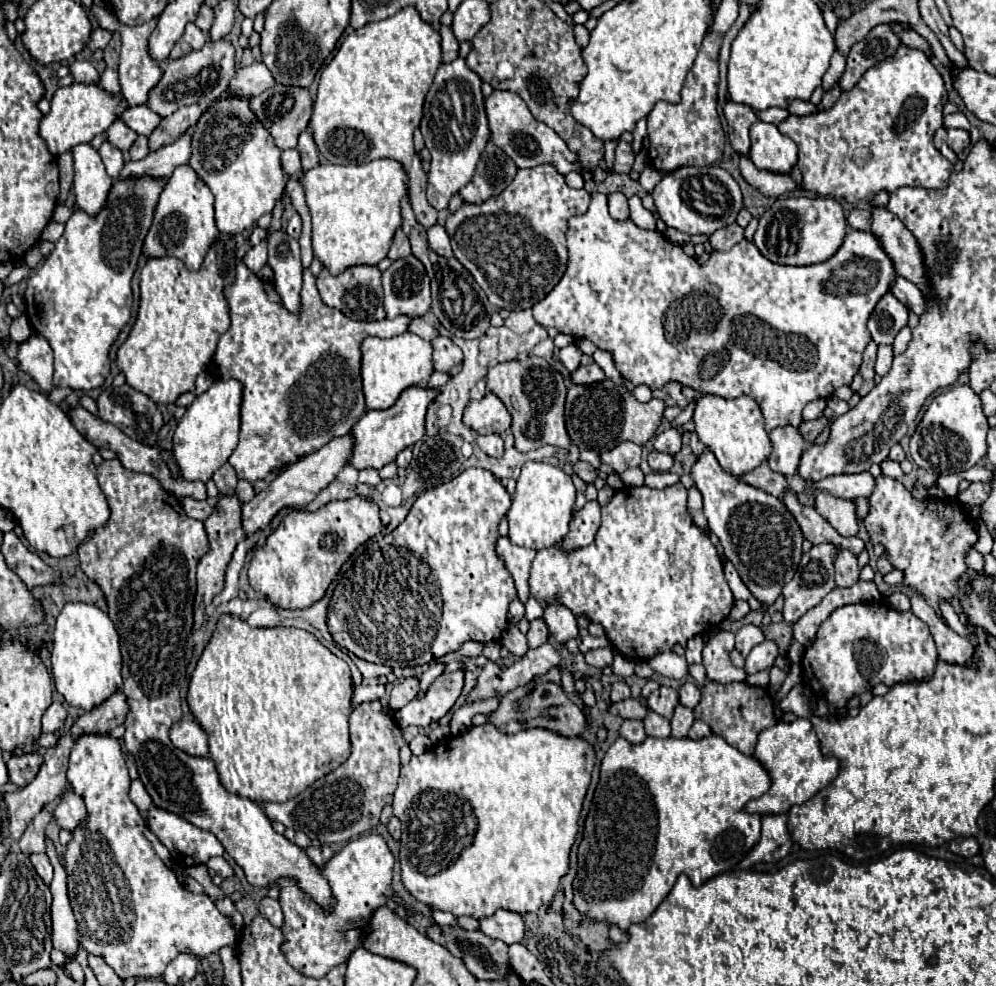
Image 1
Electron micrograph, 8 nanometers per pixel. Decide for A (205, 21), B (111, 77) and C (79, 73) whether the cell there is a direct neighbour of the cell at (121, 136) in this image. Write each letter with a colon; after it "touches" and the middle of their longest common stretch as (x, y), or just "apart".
A: apart
B: apart
C: apart

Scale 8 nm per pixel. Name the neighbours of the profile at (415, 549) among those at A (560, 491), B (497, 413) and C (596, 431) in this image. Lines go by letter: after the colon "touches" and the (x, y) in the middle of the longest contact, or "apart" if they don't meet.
A: touches (509, 506)
B: apart
C: apart

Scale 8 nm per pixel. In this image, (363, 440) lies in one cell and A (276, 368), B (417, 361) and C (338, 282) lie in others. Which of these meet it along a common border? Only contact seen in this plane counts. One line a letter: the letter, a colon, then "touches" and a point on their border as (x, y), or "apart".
A: touches (357, 420)
B: touches (397, 398)
C: apart

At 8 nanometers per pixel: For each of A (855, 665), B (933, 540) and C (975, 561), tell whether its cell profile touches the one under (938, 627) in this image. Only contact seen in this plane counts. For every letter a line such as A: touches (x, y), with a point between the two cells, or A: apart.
A: touches (929, 631)
B: touches (925, 599)
C: apart

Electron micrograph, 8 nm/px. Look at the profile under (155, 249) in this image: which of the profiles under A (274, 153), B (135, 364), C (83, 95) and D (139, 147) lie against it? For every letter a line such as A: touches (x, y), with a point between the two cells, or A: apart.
A: touches (211, 193)
B: touches (183, 261)
C: apart
D: apart

